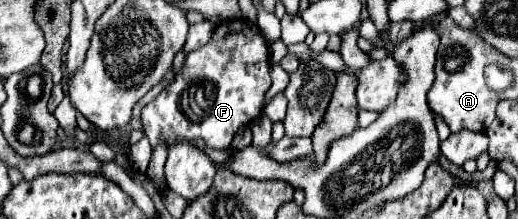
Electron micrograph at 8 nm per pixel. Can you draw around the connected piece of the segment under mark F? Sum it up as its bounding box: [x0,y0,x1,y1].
[143,20,271,148]

